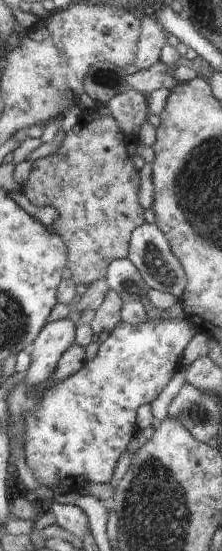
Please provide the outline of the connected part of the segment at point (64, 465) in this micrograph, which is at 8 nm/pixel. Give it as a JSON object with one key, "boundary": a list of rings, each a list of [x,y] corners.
{"boundary":[[[167,312],[160,320],[150,322],[148,318],[137,326],[121,320],[100,345],[97,356],[60,383],[52,380],[52,374],[63,353],[75,342],[77,324],[66,318],[48,323],[41,329],[28,350],[31,364],[26,371],[25,382],[32,387],[43,388],[43,392],[40,392],[34,410],[25,415],[26,437],[23,444],[27,466],[40,484],[54,484],[55,488],[65,482],[72,485],[110,482],[119,456],[127,450],[131,438],[140,433],[137,424],[139,406],[151,404],[163,392],[173,374],[180,369],[183,351],[195,334],[186,319],[171,320],[166,316]]]}

